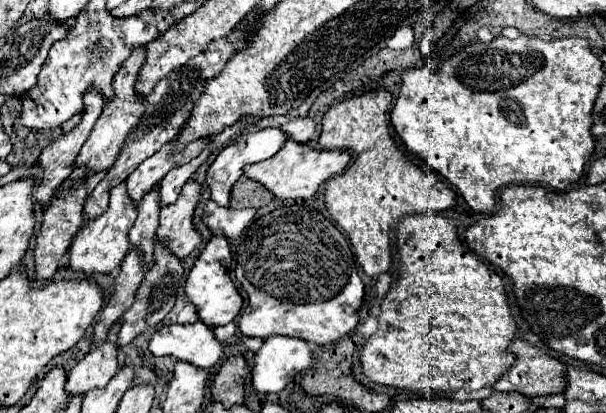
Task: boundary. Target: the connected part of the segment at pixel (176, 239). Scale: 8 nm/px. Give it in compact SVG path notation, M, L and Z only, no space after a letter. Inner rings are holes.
M187 182L177 202L163 206L159 214L157 240L163 242L167 250L175 254L179 260L187 258L201 244L201 236L191 222L199 196L201 196L201 186L197 182Z

